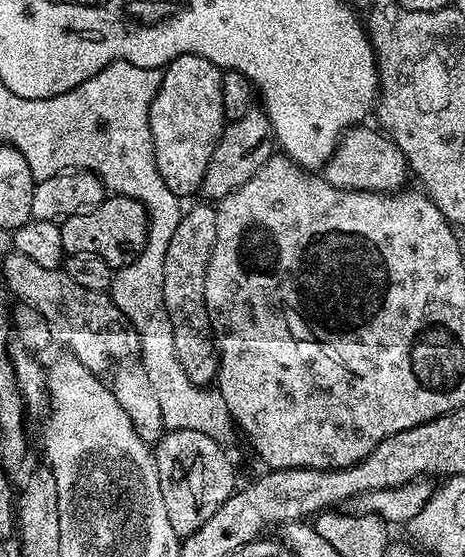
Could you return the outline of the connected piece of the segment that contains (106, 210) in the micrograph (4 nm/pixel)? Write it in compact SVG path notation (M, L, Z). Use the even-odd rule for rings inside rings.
M110 194L90 211L67 217L61 223L63 249L66 255L75 253L95 253L103 257L107 265L114 269L126 267L135 261L137 254L145 248L149 232L149 216L145 206L131 197Z

